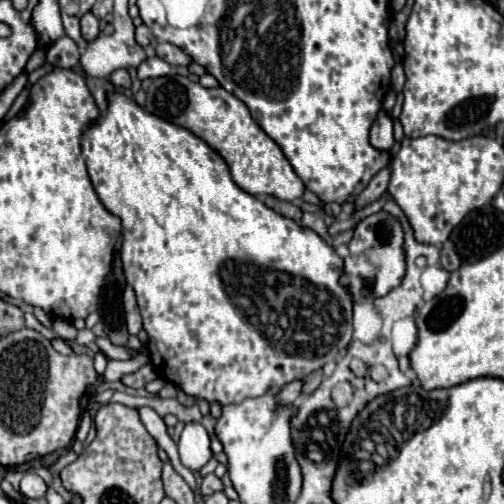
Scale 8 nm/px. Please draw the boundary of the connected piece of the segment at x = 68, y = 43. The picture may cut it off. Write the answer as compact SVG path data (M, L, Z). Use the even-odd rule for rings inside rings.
M61 37L59 41L55 41L47 49L47 61L53 67L75 67L79 63L79 49L75 41L71 41L69 37Z

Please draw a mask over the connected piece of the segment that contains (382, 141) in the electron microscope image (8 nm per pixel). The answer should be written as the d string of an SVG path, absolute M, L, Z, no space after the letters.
M381 111L379 117L375 119L375 123L371 127L371 139L369 141L379 151L389 151L393 147L393 143L395 143L395 139L393 139L393 121L385 111Z

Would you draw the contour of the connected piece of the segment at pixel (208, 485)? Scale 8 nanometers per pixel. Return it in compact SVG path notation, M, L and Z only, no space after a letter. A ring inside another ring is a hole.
M209 473L209 475L203 477L201 493L203 493L203 495L213 495L215 491L223 491L223 483L221 483L219 477L215 477L213 473Z

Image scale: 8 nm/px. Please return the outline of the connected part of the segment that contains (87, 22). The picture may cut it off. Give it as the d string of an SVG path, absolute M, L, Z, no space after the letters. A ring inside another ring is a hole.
M91 11L81 17L81 35L85 41L93 41L99 35L99 21Z

